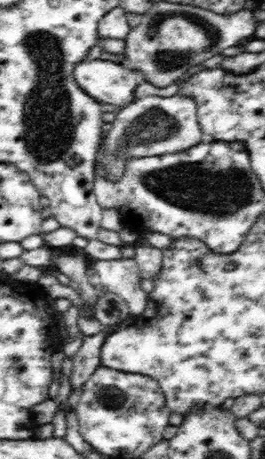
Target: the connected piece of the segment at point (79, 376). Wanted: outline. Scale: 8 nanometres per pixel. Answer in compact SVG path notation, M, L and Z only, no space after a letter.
M113 331L100 332L96 335L85 336L82 339L80 350L72 356L73 369L69 375L71 387L81 389L82 385L93 375L93 372L101 366L101 347L107 339L107 335Z

